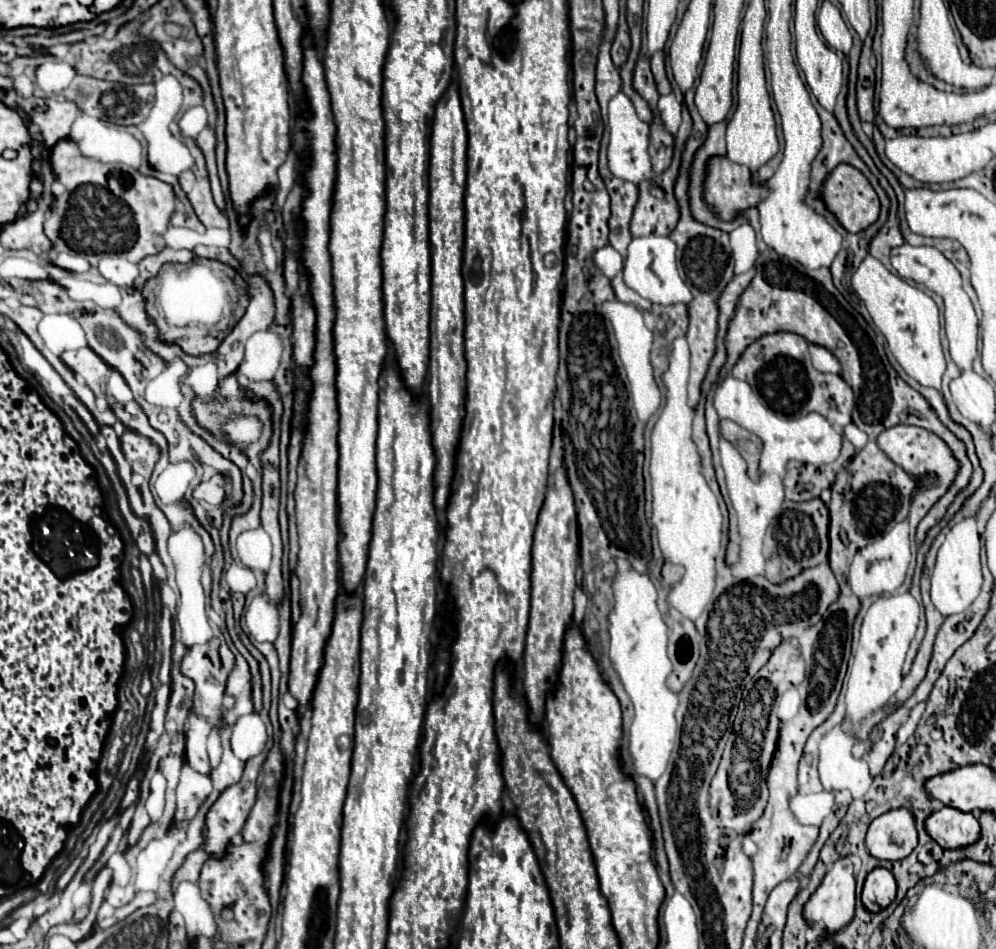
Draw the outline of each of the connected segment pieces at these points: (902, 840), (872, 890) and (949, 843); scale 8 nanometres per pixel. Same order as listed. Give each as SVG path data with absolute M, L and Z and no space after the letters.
M894 809L876 817L866 833L866 849L880 861L904 859L918 843L914 817L908 809Z
M884 867L872 869L868 873L868 877L864 881L864 889L862 889L864 907L868 911L876 913L876 911L882 911L884 907L888 907L894 899L896 899L894 875Z
M940 807L926 817L928 835L944 849L958 849L974 843L980 837L978 819L960 809Z

